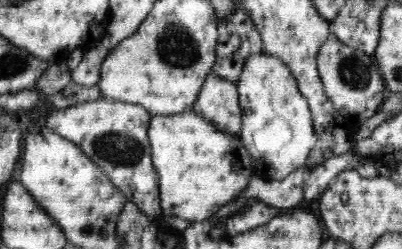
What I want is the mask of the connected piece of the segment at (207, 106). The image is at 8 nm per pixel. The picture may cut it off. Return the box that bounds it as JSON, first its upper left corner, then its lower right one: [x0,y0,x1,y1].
[192,73,242,137]

